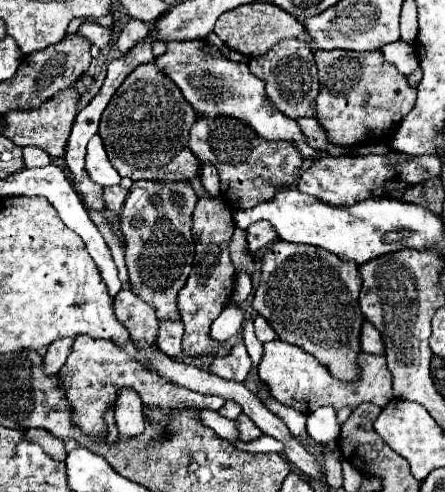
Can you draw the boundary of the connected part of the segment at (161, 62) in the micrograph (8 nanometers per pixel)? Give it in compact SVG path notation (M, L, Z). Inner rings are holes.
M167 40L165 54L155 58L157 68L169 76L177 88L183 92L187 102L201 116L233 116L247 122L265 140L291 140L297 144L299 152L315 156L317 150L305 144L305 136L293 118L287 118L265 94L265 84L251 74L245 62L231 62L207 40Z

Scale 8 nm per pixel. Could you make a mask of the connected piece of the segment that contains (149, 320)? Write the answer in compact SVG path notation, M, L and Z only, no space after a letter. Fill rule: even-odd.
M121 290L113 300L113 308L117 320L125 324L139 346L155 346L159 320L149 304L139 300L131 290Z

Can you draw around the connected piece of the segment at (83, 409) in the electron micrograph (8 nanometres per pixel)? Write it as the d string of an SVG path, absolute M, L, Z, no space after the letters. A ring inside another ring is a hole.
M86 334L76 337L75 344L71 348L71 356L67 358L65 366L59 372L65 372L63 388L73 406L73 422L79 428L83 428L87 434L101 436L101 438L107 436L103 414L109 406L115 404L115 394L117 394L117 388L121 386L135 388L143 400L143 406L153 406L153 408L169 410L169 408L185 408L187 404L187 406L209 408L217 412L225 404L221 396L205 396L205 394L191 392L183 386L171 384L159 374L143 368L135 358L127 358L127 354L110 340L95 339Z

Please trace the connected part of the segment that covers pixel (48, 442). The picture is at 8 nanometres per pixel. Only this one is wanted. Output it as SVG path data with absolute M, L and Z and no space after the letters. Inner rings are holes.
M29 428L29 430L25 430L25 438L27 438L27 440L33 440L35 444L41 444L43 452L45 452L47 456L53 456L53 460L61 460L61 462L63 462L63 460L67 458L67 452L65 452L65 448L63 448L63 442L57 440L53 434L45 432L45 430Z

